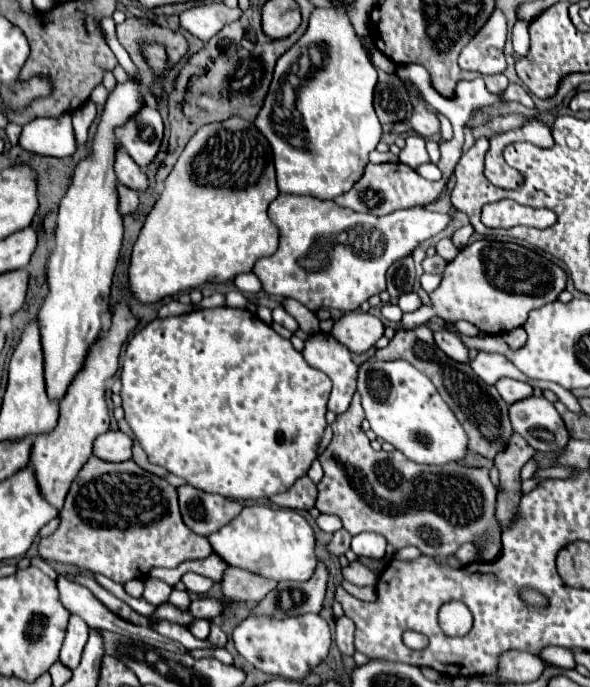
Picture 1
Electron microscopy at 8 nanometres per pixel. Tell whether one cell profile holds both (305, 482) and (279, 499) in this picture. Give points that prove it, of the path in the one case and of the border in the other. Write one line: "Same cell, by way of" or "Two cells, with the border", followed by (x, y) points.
Same cell, by way of (292, 495)

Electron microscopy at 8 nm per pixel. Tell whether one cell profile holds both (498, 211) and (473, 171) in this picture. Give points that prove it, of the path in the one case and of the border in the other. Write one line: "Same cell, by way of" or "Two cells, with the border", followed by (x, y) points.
Two cells, with the border (497, 229), (487, 228), (487, 226), (482, 222), (482, 210), (484, 206), (487, 204), (497, 202), (505, 198), (510, 198)

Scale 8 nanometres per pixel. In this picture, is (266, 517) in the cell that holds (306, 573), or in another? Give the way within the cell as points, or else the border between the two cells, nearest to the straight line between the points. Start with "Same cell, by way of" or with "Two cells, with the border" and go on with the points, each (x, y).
Same cell, by way of (277, 546)

